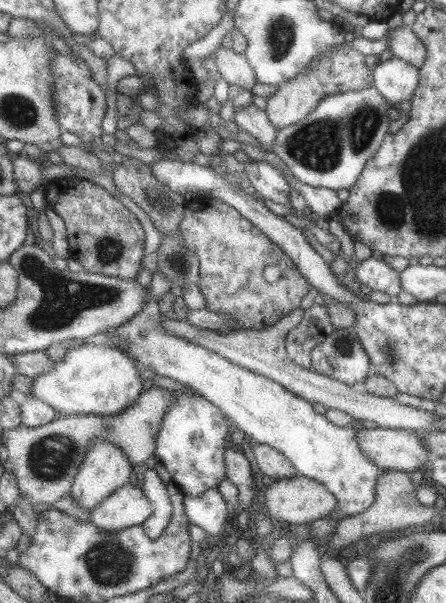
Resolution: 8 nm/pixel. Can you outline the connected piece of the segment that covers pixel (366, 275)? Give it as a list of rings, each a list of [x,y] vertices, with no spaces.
[[[368,257],[356,264],[355,277],[360,283],[365,284],[370,290],[378,290],[388,294],[394,299],[400,290],[400,279],[398,273],[392,270],[384,261]]]

